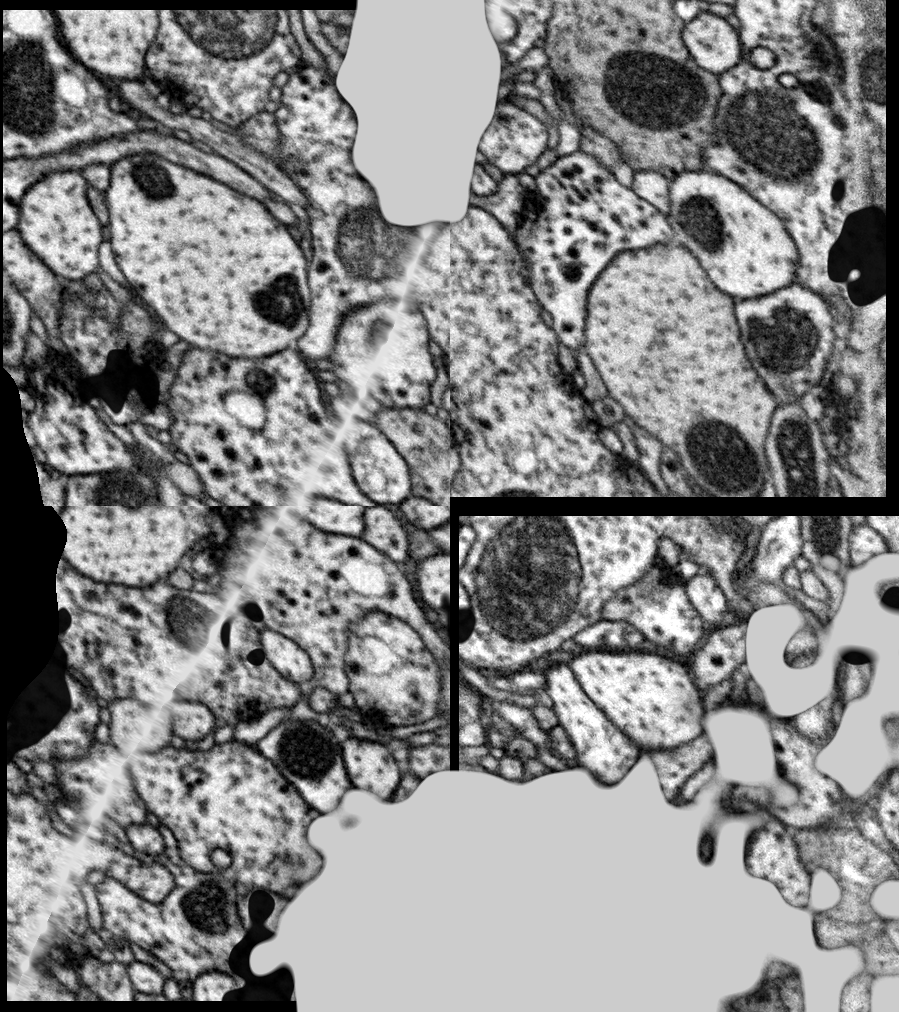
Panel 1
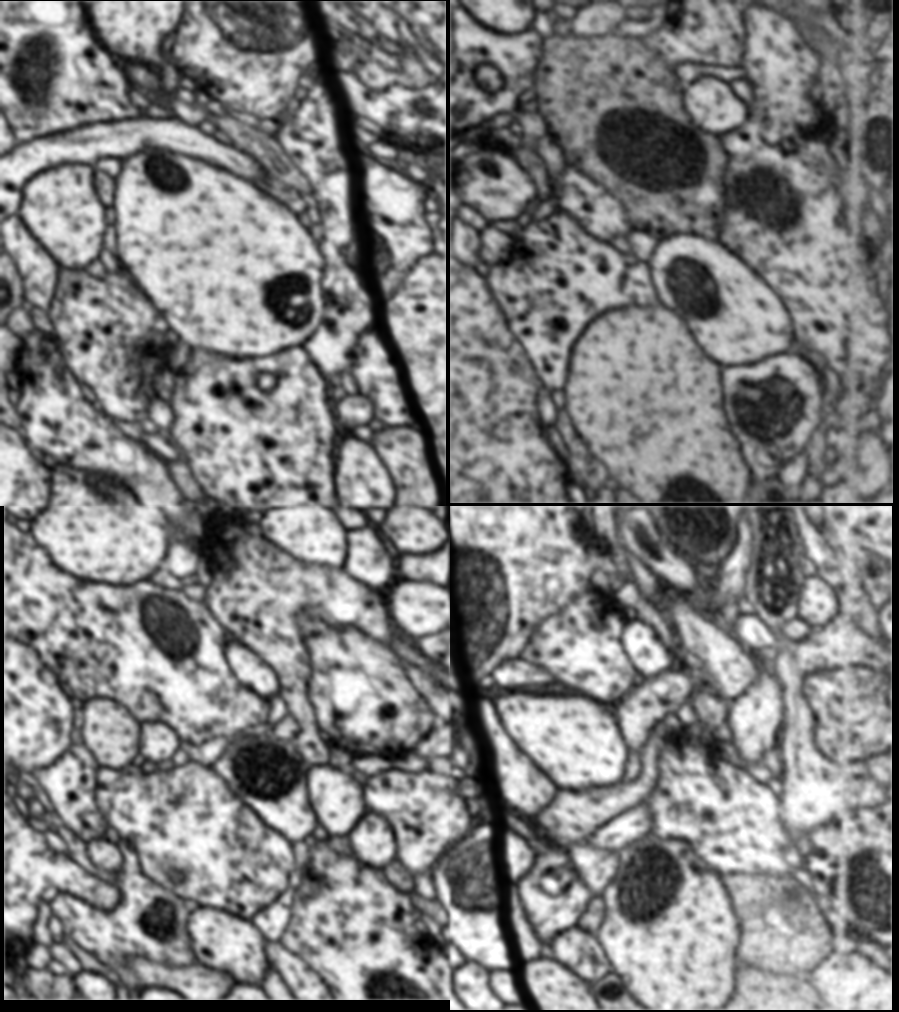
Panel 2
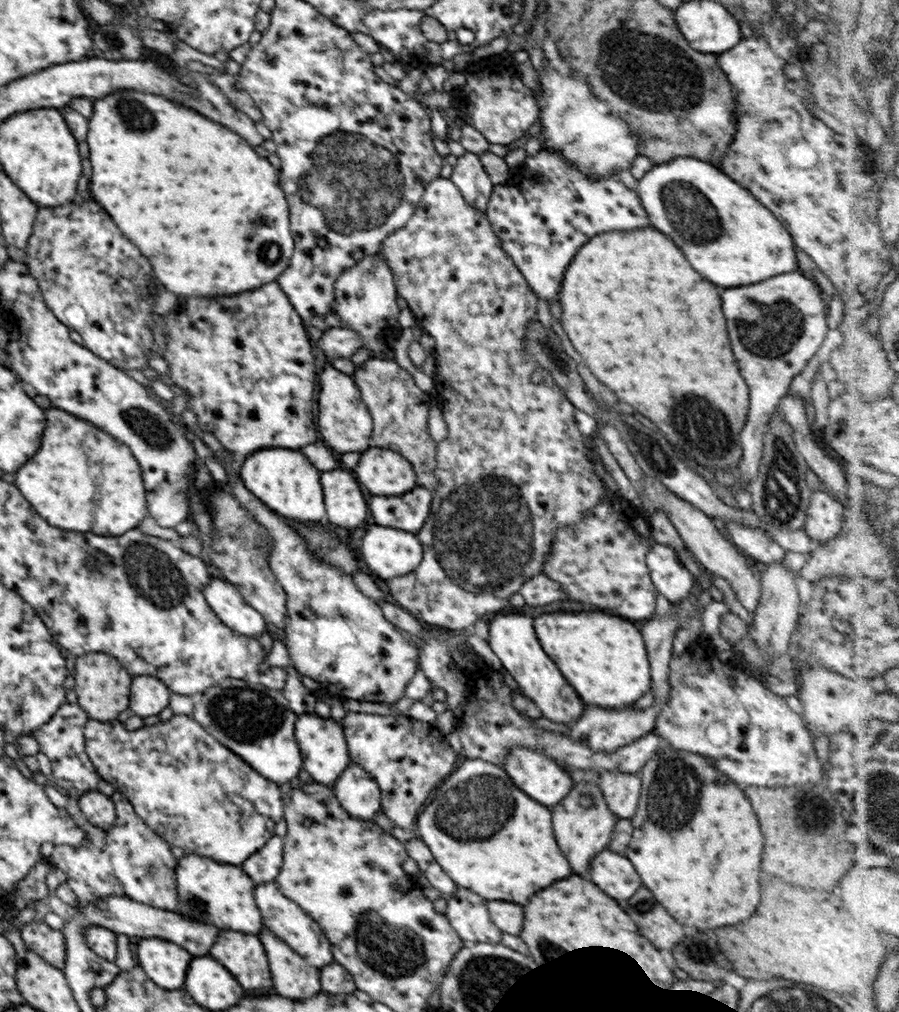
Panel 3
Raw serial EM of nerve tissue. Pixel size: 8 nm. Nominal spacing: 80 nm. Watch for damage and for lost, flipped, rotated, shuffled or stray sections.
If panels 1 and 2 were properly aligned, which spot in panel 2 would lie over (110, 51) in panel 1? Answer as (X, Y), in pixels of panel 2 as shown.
(134, 39)

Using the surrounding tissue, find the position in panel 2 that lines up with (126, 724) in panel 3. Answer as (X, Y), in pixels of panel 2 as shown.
(134, 772)

